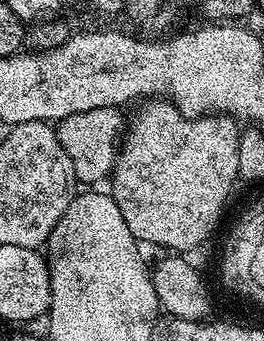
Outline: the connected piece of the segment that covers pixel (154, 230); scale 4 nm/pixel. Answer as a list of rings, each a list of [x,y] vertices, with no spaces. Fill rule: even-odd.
[[[145,102],[140,105],[141,112],[137,112],[128,121],[123,132],[123,139],[119,145],[117,160],[113,164],[111,181],[111,195],[117,201],[119,210],[123,214],[123,222],[127,222],[127,230],[137,241],[153,242],[158,249],[168,250],[173,254],[189,254],[192,248],[197,248],[213,232],[213,227],[221,220],[221,215],[225,212],[225,203],[229,200],[229,195],[233,192],[233,183],[239,180],[239,150],[242,133],[238,121],[228,114],[210,114],[208,116],[198,116],[196,118],[183,118],[181,113],[176,111],[172,104],[168,102]]]

